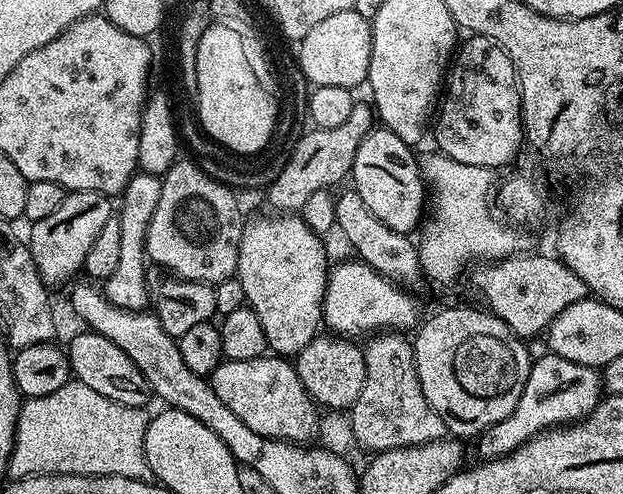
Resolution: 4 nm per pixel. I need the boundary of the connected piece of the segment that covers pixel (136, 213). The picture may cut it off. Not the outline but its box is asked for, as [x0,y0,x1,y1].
[102,172,162,310]

